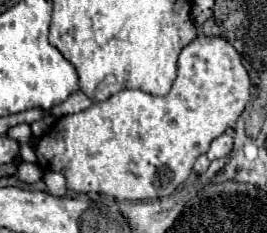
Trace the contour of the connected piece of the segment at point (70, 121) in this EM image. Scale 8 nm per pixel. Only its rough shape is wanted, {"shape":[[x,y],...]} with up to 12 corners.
{"shape":[[196,37],[168,95],[124,89],[36,145],[76,193],[166,197],[250,79]]}

